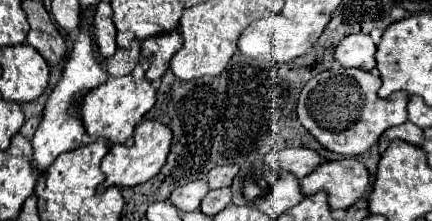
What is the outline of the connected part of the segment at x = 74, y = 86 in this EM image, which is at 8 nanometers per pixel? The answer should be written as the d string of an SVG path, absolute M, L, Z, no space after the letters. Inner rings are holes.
M80 31L76 41L74 41L74 49L70 53L70 59L64 67L64 73L56 85L56 89L52 91L52 95L48 97L46 101L46 107L44 107L44 117L34 133L34 139L32 139L32 149L34 149L34 163L36 163L36 169L40 173L44 173L52 161L64 153L64 151L70 151L70 149L76 149L82 145L82 137L86 133L84 125L80 119L76 119L74 115L68 113L68 107L70 103L80 97L82 93L88 93L92 89L96 89L98 85L102 85L104 81L108 79L108 73L102 69L102 65L96 61L94 57L94 49L92 49L92 41L90 41L90 35L88 31Z

